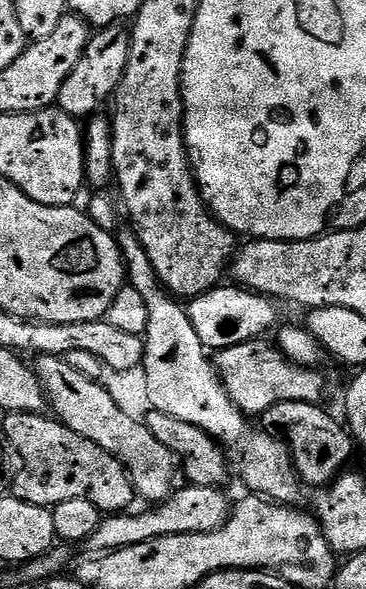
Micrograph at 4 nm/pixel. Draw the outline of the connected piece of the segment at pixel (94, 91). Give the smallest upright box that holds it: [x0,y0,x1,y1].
[56,24,130,118]

